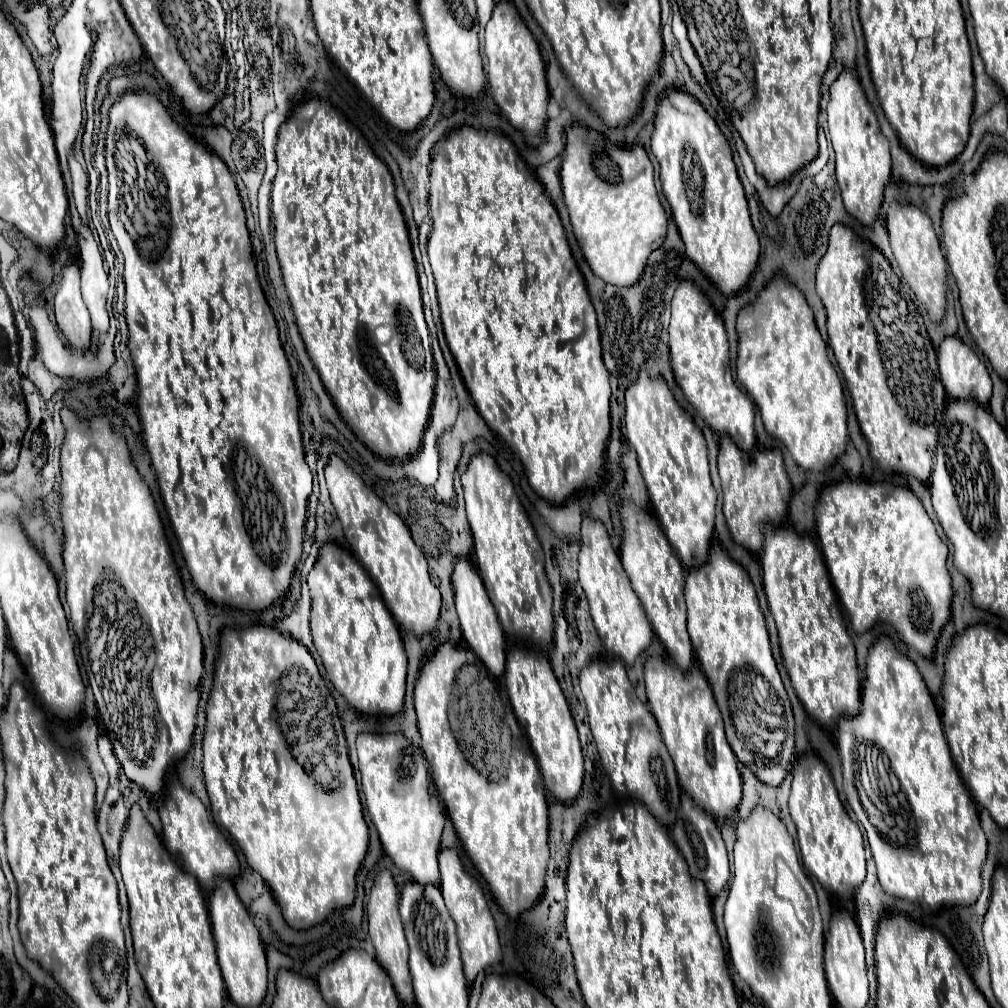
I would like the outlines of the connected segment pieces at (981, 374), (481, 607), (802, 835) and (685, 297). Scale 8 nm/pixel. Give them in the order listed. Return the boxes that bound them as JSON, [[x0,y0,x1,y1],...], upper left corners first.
[[937,337,991,405],[453,557,505,675],[789,757,865,897],[669,281,755,453]]

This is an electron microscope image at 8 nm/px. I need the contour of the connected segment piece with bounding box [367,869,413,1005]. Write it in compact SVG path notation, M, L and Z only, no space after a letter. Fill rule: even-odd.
M385 869L385 871L381 871L377 875L377 879L375 879L373 887L371 887L371 893L369 893L369 905L367 905L369 937L371 937L373 945L375 945L377 961L389 973L401 1003L413 1005L413 987L411 987L411 975L409 975L409 951L407 951L407 941L405 941L403 925L401 925L401 919L399 919L397 901L399 901L399 891L397 891L395 879L393 879L391 871Z

